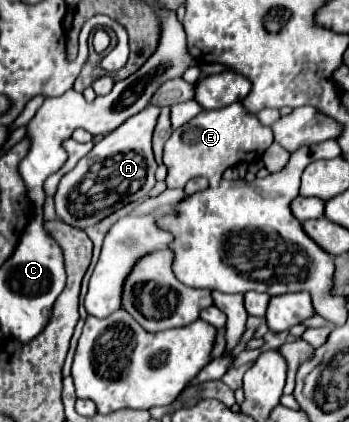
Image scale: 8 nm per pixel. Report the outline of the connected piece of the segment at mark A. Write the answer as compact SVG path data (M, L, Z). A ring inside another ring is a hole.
M147 105L147 109L129 117L127 123L119 125L115 131L103 137L87 157L83 157L73 171L69 171L55 193L55 209L61 221L85 229L99 223L107 215L125 207L127 203L139 201L149 195L155 187L157 161L153 157L151 141L155 121L159 119L161 109Z

